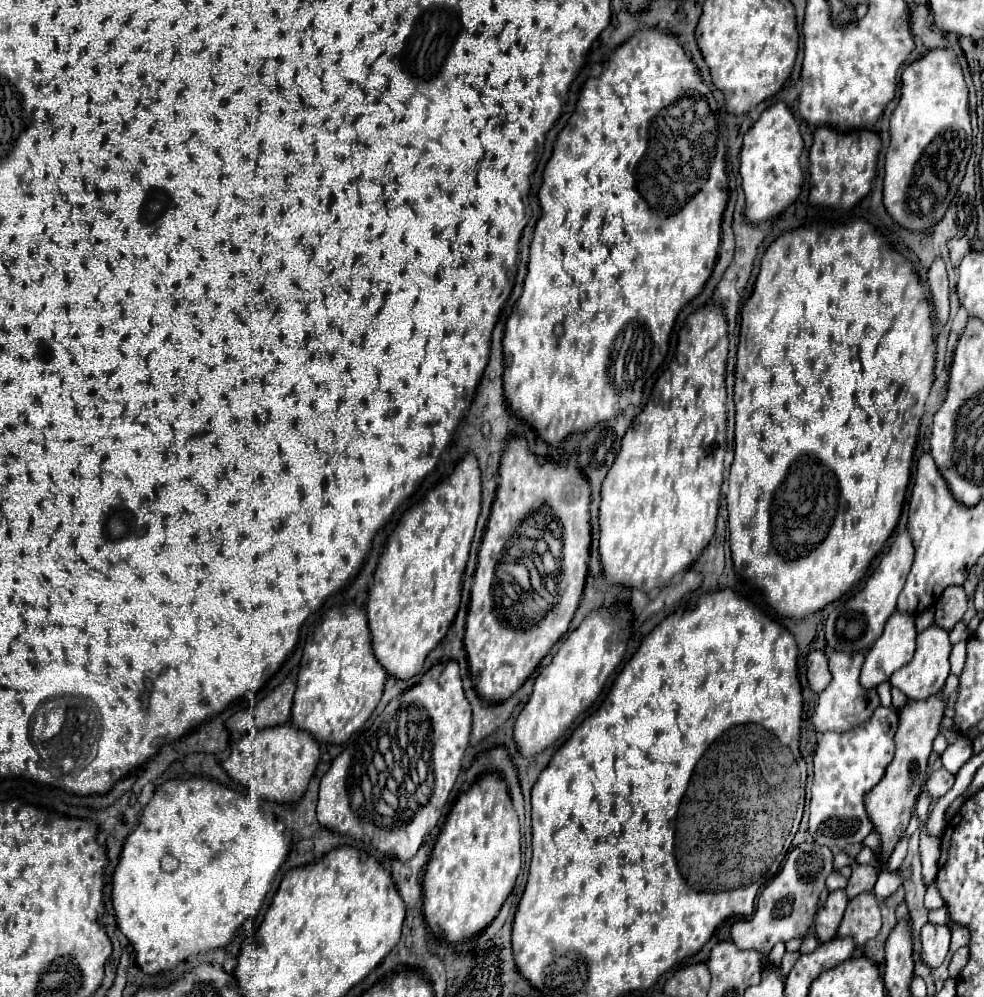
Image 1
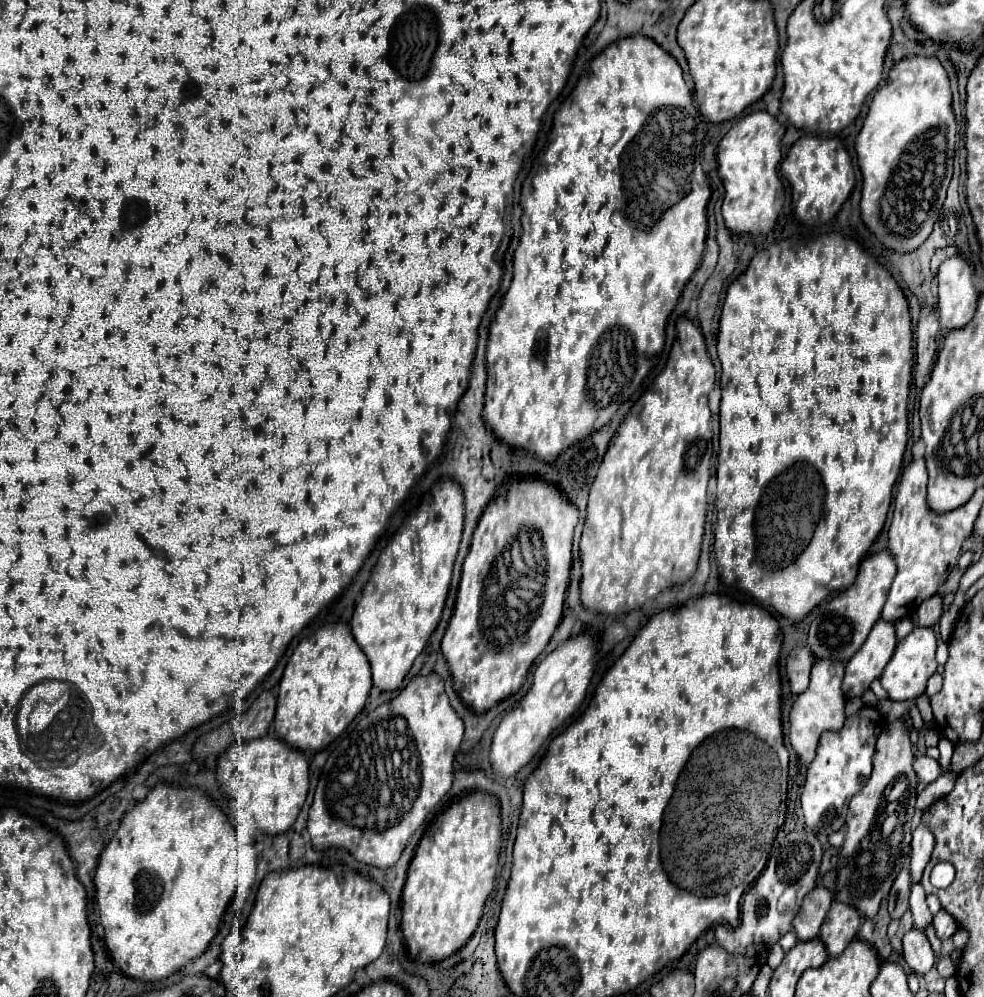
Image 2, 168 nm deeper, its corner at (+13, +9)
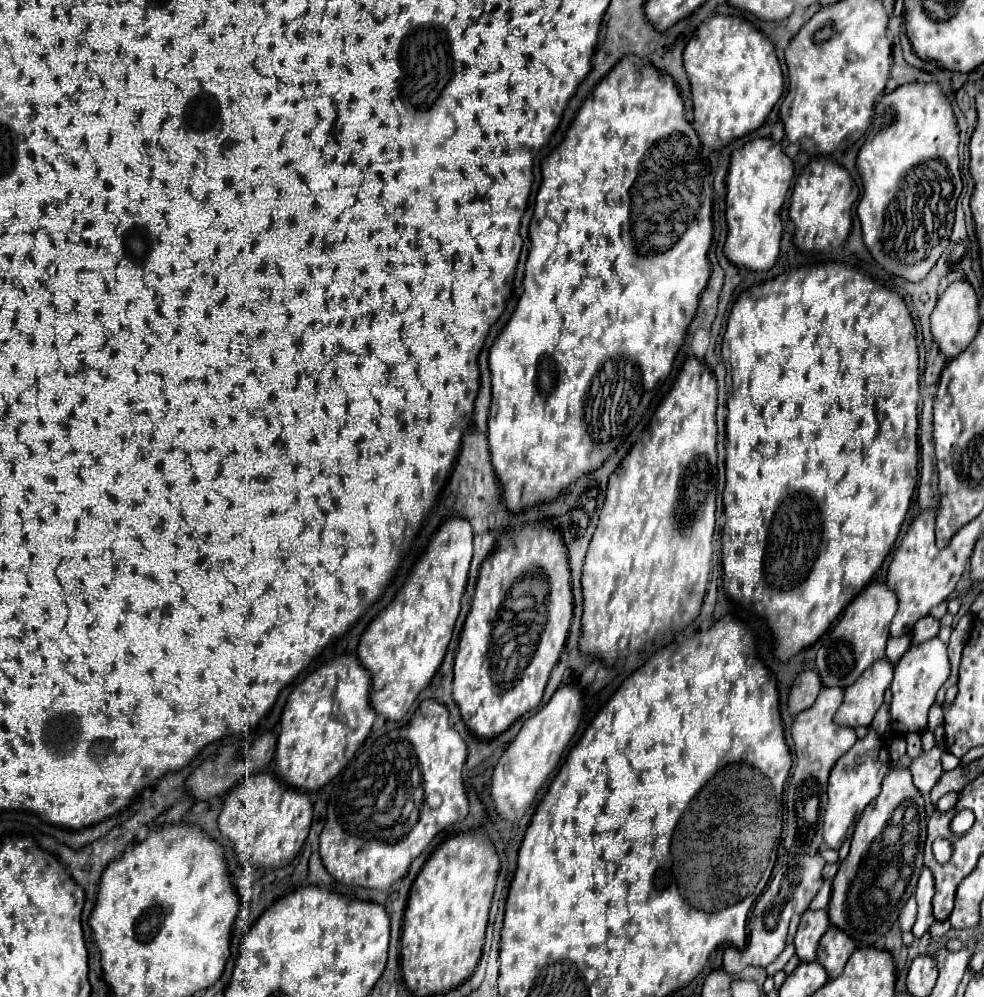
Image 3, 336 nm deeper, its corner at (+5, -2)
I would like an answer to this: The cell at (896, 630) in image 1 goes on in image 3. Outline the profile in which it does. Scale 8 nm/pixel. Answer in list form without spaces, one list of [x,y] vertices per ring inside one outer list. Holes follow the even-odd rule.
[[[879,660],[851,688],[845,690],[845,698],[835,714],[835,724],[839,726],[869,726],[875,712],[883,704],[883,694],[893,680],[893,664],[889,660]]]

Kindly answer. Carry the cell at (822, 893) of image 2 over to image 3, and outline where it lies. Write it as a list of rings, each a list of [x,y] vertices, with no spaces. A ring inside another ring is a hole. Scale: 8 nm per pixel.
[[[807,910],[801,918],[799,930],[795,934],[795,954],[799,956],[801,962],[813,962],[815,960],[815,952],[817,952],[817,944],[821,940],[821,936],[825,934],[825,930],[829,928],[829,916],[827,910]]]

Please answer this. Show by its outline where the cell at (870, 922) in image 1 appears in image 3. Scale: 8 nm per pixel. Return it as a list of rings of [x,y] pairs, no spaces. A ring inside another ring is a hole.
[[[831,926],[819,942],[817,962],[823,964],[829,978],[837,978],[837,976],[841,976],[853,950],[855,950],[855,942],[845,932]]]

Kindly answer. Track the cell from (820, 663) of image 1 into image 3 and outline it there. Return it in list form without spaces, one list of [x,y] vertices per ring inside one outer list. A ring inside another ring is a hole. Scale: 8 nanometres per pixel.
[[[815,670],[801,672],[795,678],[793,686],[791,686],[789,714],[795,716],[795,714],[807,710],[815,702],[815,698],[817,698],[817,694],[819,694],[821,688],[823,688],[823,684],[821,684],[821,678],[819,678],[819,674]]]

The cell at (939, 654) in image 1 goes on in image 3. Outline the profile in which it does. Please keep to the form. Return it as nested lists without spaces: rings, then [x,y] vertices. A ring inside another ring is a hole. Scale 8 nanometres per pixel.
[[[931,638],[919,646],[911,646],[903,658],[895,666],[895,678],[891,682],[891,728],[893,732],[899,732],[897,736],[905,736],[905,732],[919,732],[923,734],[927,730],[927,714],[931,704],[935,702],[935,696],[939,688],[949,678],[949,658],[947,658],[947,646],[939,638]]]

